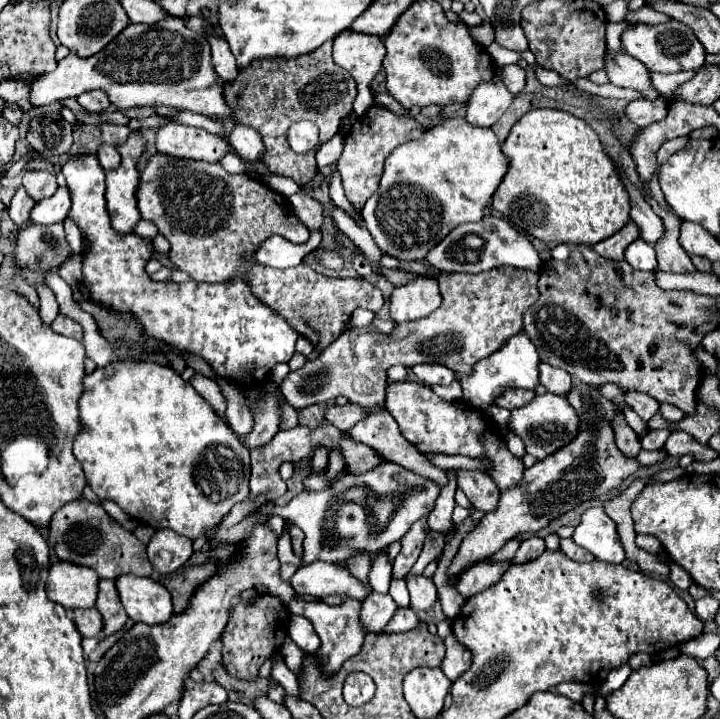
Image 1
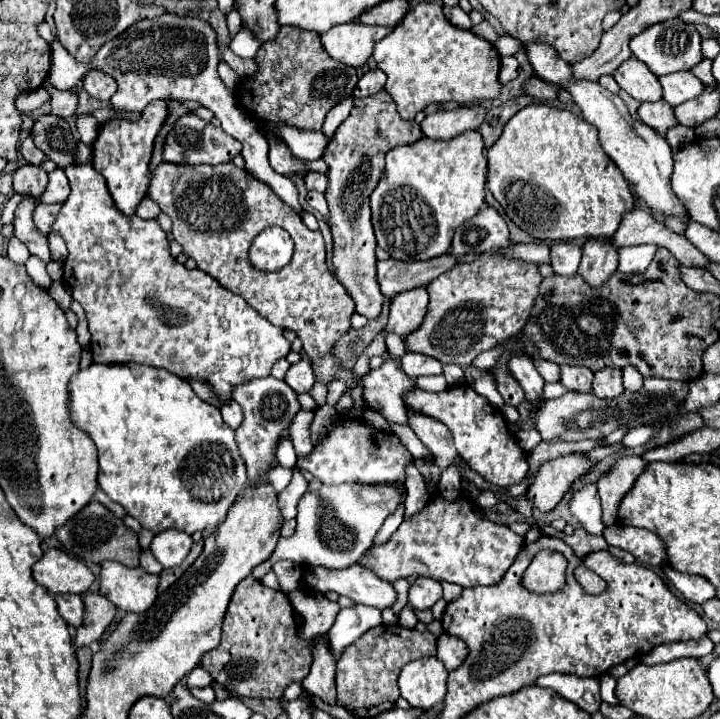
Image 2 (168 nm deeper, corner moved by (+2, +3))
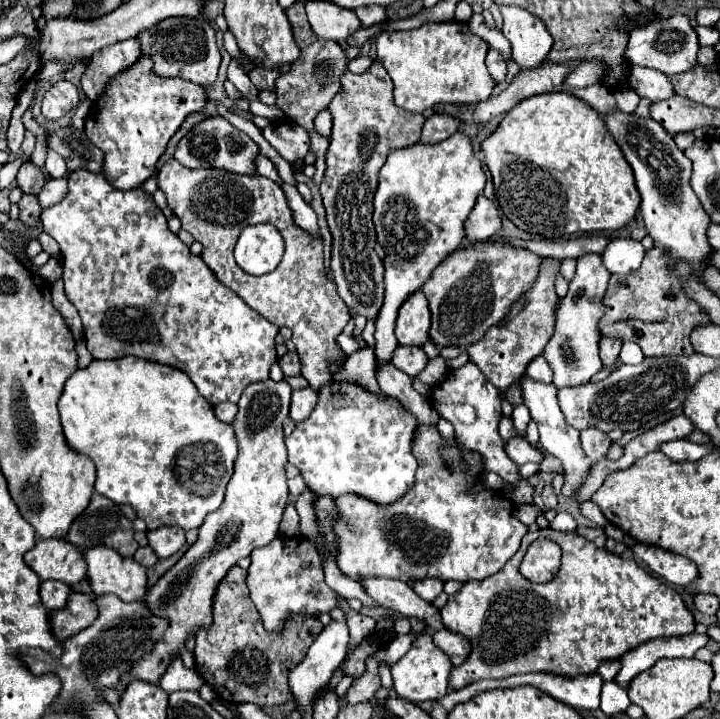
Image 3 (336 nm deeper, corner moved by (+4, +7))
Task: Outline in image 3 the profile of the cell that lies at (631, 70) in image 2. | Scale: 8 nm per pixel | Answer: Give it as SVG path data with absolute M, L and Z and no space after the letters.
M631 67L629 87L637 95L641 95L649 101L663 101L663 99L669 99L675 95L675 89L673 89L669 77L659 71L651 71L647 67Z

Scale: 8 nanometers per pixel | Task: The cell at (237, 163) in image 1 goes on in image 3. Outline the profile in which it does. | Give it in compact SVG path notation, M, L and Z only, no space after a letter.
M259 155L257 159L255 159L255 165L257 165L257 171L259 171L259 175L265 175L265 177L269 177L271 181L275 181L275 183L283 183L283 179L279 177L279 171L277 171L277 167L275 167L275 163L269 159L269 157L265 157L265 155Z

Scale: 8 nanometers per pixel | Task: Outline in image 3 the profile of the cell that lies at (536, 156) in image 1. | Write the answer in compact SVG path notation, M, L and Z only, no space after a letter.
M551 91L519 101L483 143L485 163L493 175L495 197L501 211L519 229L539 237L561 237L573 233L617 231L637 215L641 195L637 191L633 169L611 137L603 115L569 91Z

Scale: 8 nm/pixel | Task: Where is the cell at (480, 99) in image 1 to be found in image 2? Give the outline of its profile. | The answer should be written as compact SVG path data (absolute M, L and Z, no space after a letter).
M459 107L455 111L437 111L427 115L421 123L421 131L431 139L451 139L467 129L477 129L487 117L487 107Z

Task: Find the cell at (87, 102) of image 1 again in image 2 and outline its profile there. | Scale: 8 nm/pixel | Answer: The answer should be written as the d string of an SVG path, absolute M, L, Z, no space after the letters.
M91 71L85 79L83 79L83 87L85 91L93 97L93 99L111 99L113 93L117 91L117 83L113 77L101 73L101 71Z

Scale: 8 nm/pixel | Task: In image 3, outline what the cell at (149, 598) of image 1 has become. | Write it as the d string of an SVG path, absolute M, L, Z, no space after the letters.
M103 545L85 549L83 553L85 553L85 561L89 565L87 579L89 579L93 593L97 593L97 595L115 593L123 601L141 601L145 597L145 593L147 593L147 569L143 565L139 565L133 559L125 559L115 549L103 547Z

